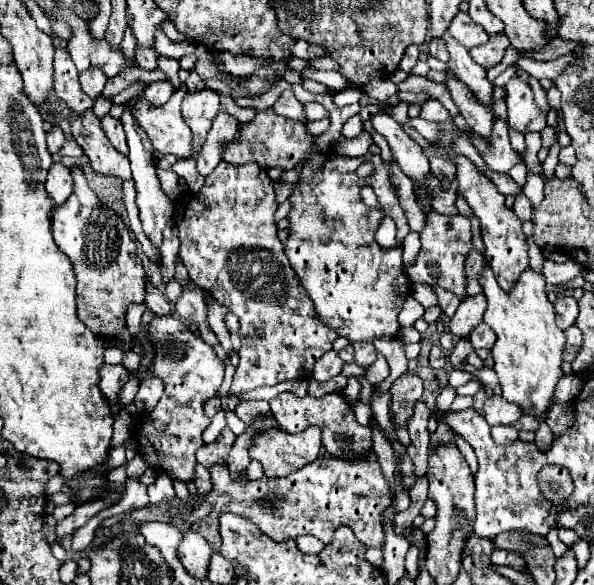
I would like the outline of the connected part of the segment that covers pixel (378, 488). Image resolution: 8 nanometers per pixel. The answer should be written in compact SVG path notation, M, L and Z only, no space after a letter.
M369 450L355 460L343 460L337 456L319 456L315 462L295 470L285 478L259 478L249 480L247 474L239 474L237 480L231 478L227 464L213 464L209 468L213 488L209 494L195 492L189 496L191 506L213 506L211 518L221 514L235 514L251 520L265 532L271 540L283 542L297 538L301 534L311 534L321 542L331 542L335 528L349 526L359 542L365 546L383 546L383 512L391 504L391 488L383 476L377 454Z

